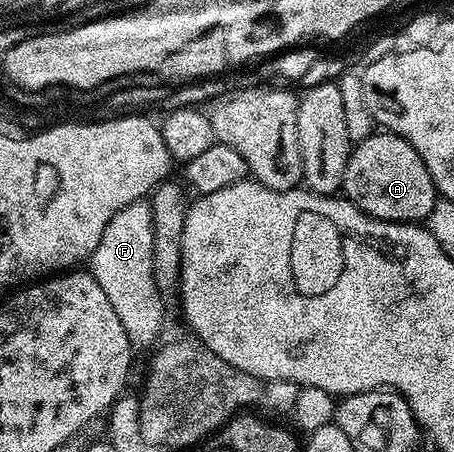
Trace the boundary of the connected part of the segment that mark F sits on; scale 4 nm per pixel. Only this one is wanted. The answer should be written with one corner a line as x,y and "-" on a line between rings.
144,199
119,210
119,214
107,222
107,230
103,230
103,238
99,238
99,246
93,251
92,264
91,274
95,282
99,282
103,294
107,294
111,306
115,306
115,314
119,314
119,322
123,322
123,330
127,330
130,341
145,344
159,335
161,323
165,320
165,304
161,301
162,289
153,273
153,209

